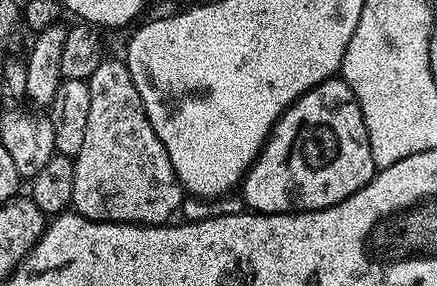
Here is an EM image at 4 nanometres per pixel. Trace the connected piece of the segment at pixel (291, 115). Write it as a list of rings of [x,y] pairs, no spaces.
[[[331,79],[309,89],[282,112],[258,158],[242,178],[240,194],[246,200],[245,208],[255,213],[307,213],[348,199],[348,195],[363,189],[375,172],[360,103],[346,81]]]

